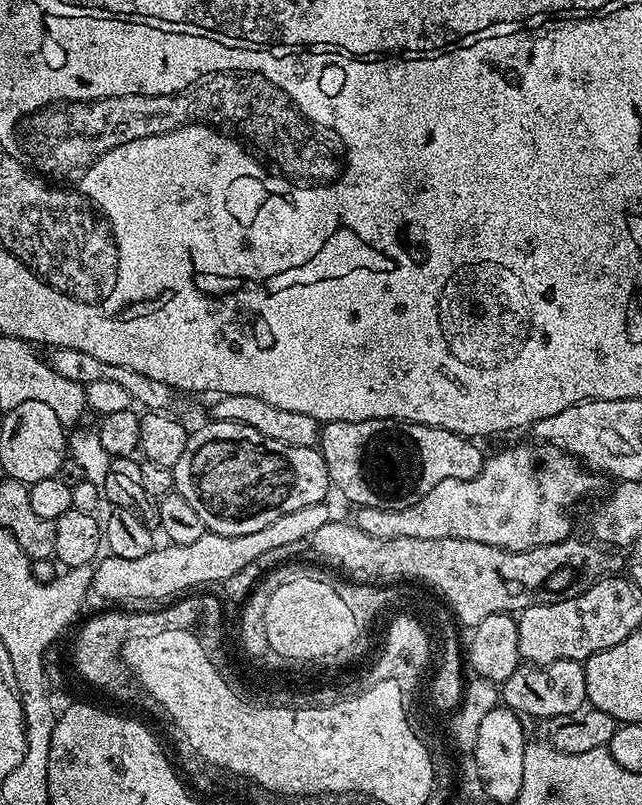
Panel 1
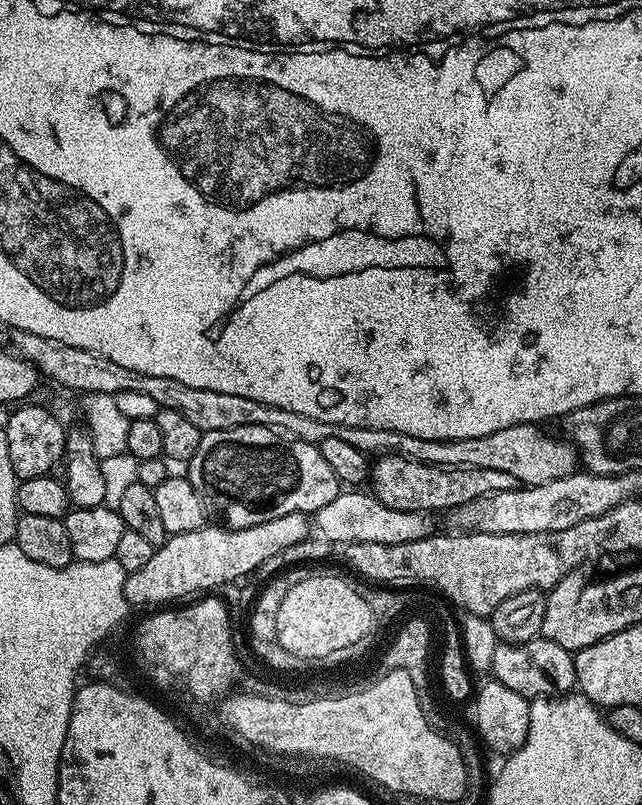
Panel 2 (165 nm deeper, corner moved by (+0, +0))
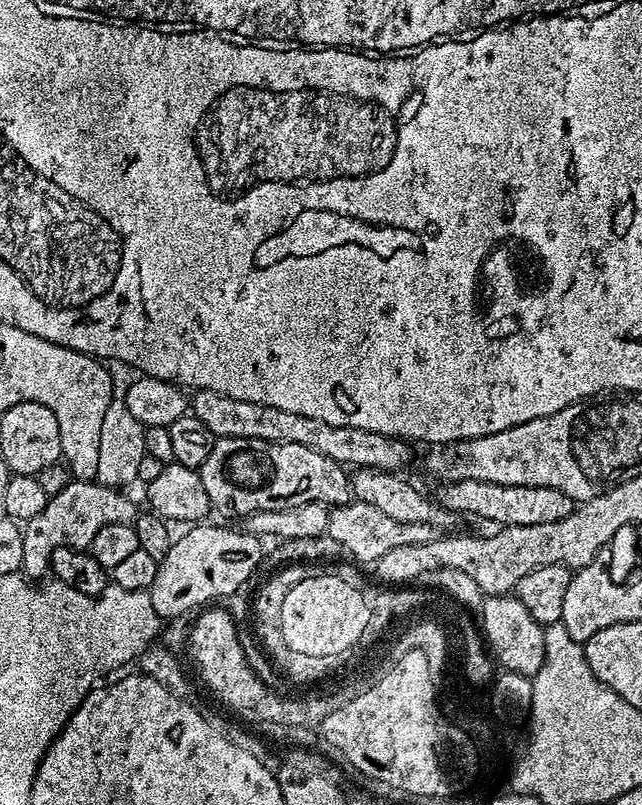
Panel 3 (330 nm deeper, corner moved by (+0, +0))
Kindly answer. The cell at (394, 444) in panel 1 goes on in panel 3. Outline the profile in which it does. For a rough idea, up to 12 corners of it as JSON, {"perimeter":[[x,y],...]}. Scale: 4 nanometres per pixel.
{"perimeter":[[453,480],[435,499],[492,526],[566,518],[562,490]]}

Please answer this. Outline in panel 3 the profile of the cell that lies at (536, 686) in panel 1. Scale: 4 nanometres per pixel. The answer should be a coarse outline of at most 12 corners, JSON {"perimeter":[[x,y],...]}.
{"perimeter":[[514,594],[485,595],[478,627],[505,672],[535,676],[545,625]]}

